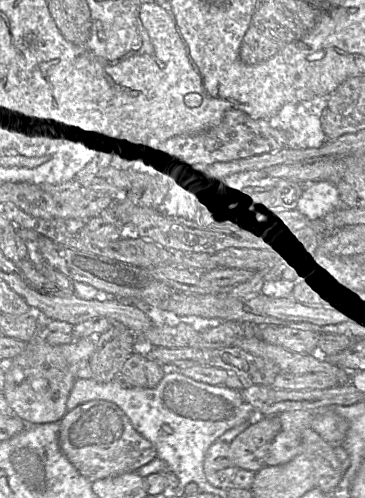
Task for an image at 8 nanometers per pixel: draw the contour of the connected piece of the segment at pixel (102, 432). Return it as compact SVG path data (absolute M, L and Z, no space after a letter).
M106 400L89 401L67 411L59 422L59 446L71 464L90 482L136 472L157 458L154 445L134 429L116 404Z

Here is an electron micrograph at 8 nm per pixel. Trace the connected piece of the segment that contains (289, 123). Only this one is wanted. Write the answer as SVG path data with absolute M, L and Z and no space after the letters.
M328 96L285 104L269 118L272 127L287 133L287 149L319 148L328 139L321 127L321 116L328 105Z

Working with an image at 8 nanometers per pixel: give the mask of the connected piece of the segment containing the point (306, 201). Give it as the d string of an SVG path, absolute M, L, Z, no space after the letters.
M318 181L304 182L304 185L304 191L298 201L296 211L304 216L307 223L321 219L329 213L342 207L339 191L335 183L329 181Z

